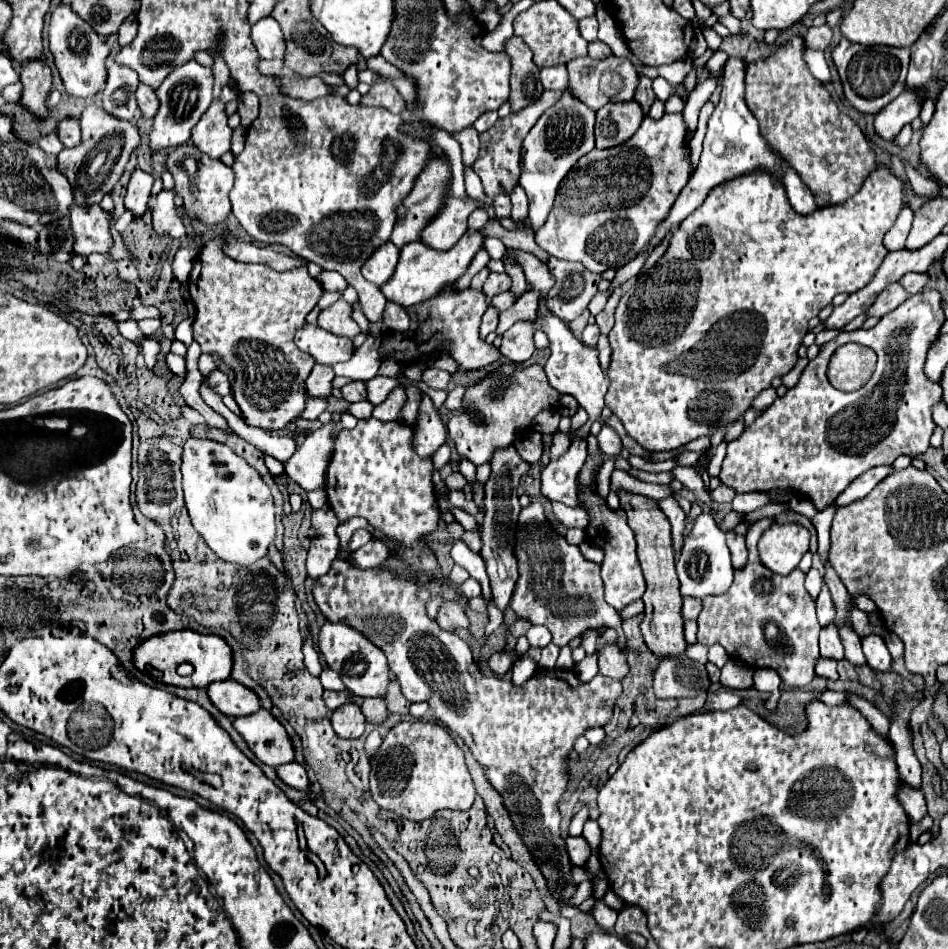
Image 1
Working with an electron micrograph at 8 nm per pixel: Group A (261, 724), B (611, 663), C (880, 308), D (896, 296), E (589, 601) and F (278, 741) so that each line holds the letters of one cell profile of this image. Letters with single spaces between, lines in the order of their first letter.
A F
B
C D
E

